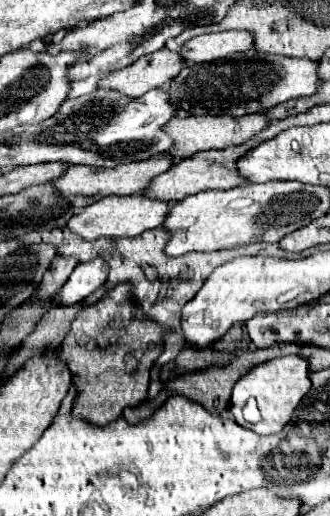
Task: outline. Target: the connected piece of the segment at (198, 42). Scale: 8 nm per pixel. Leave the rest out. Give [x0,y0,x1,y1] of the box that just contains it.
[179,30,253,64]

